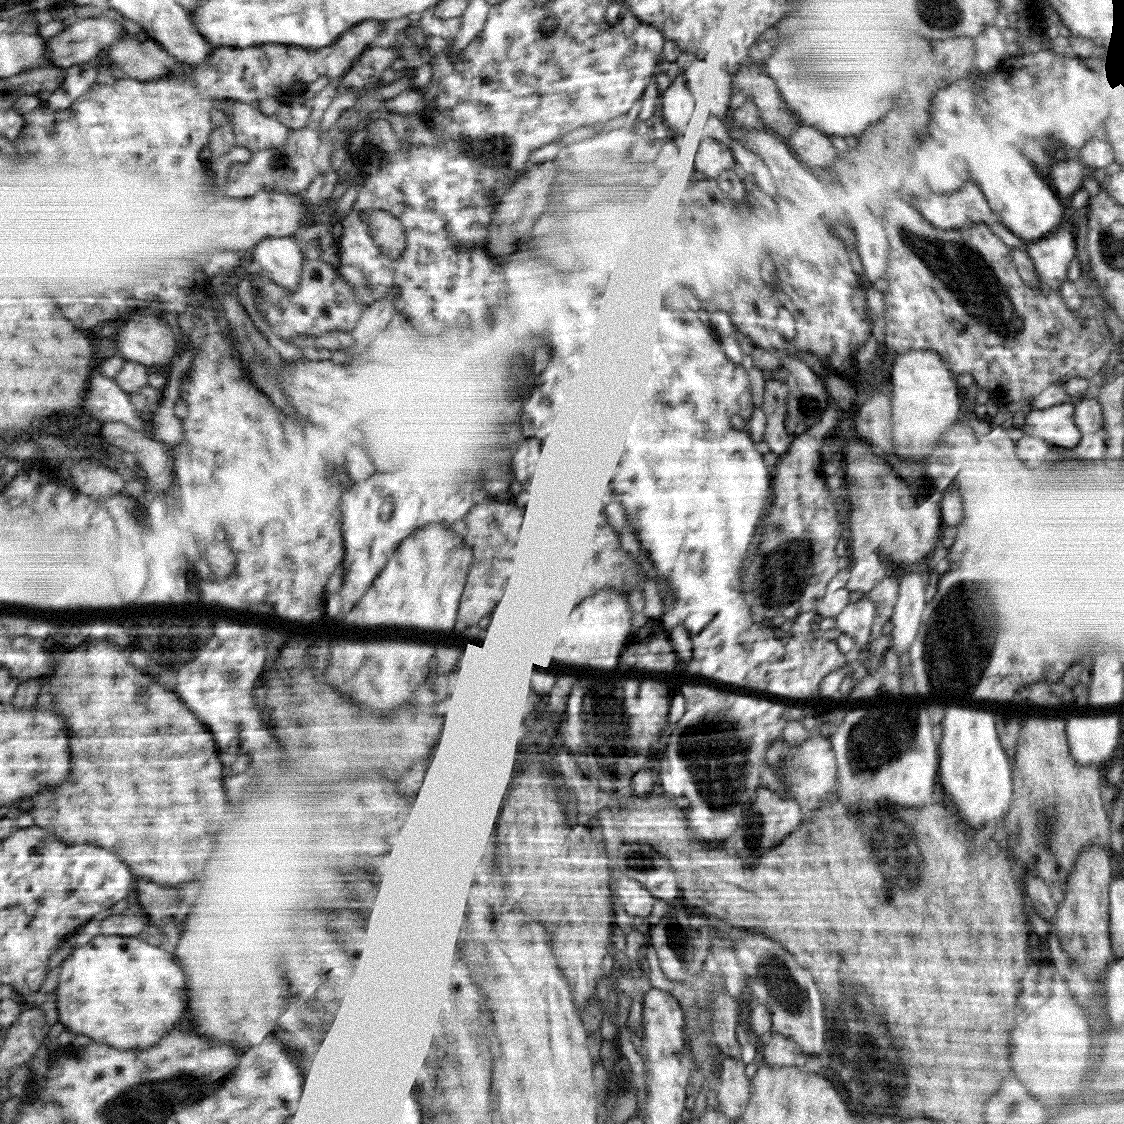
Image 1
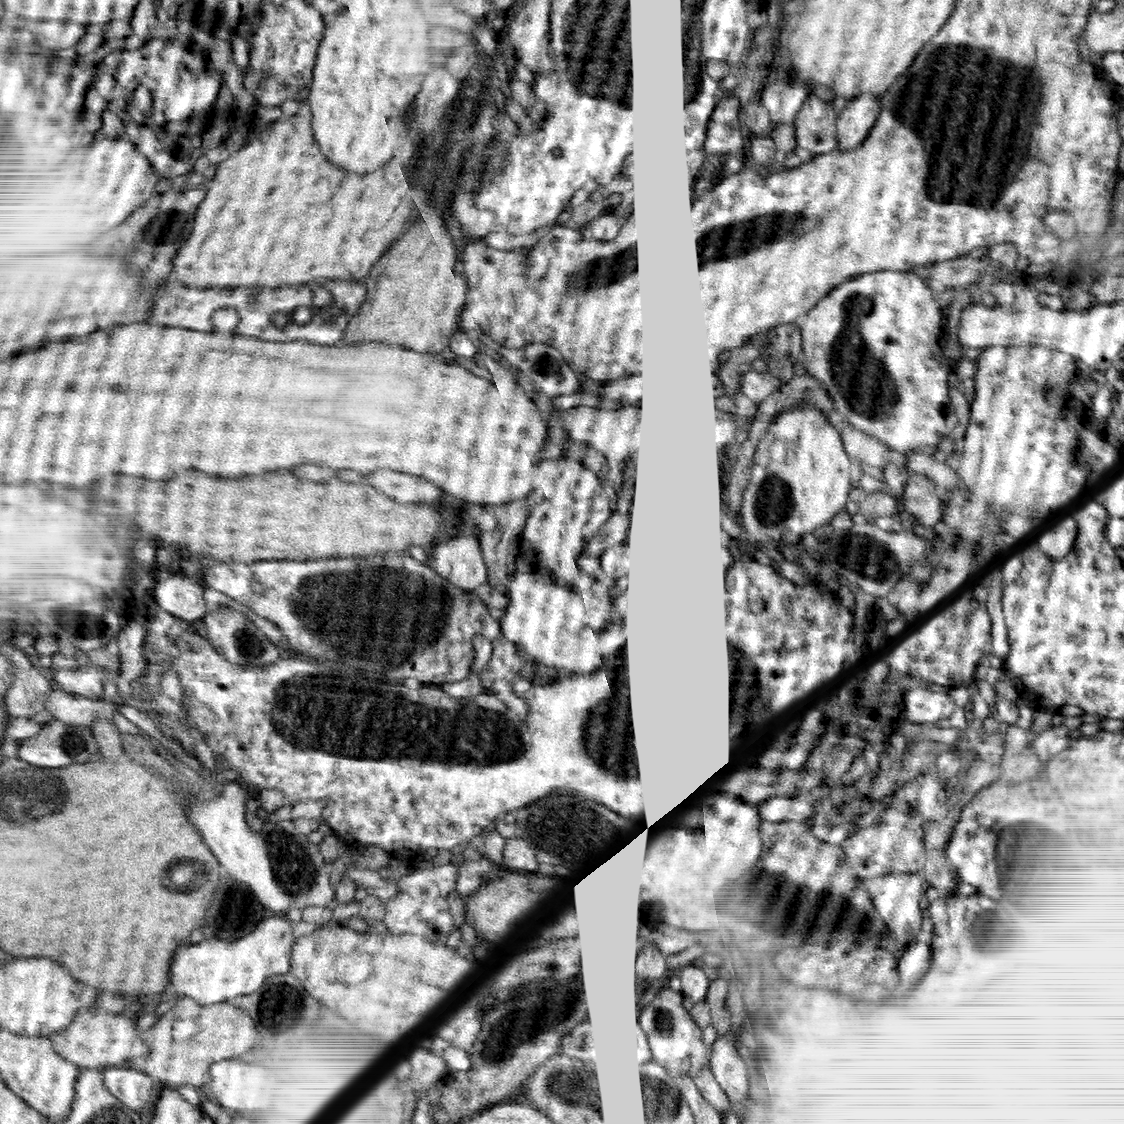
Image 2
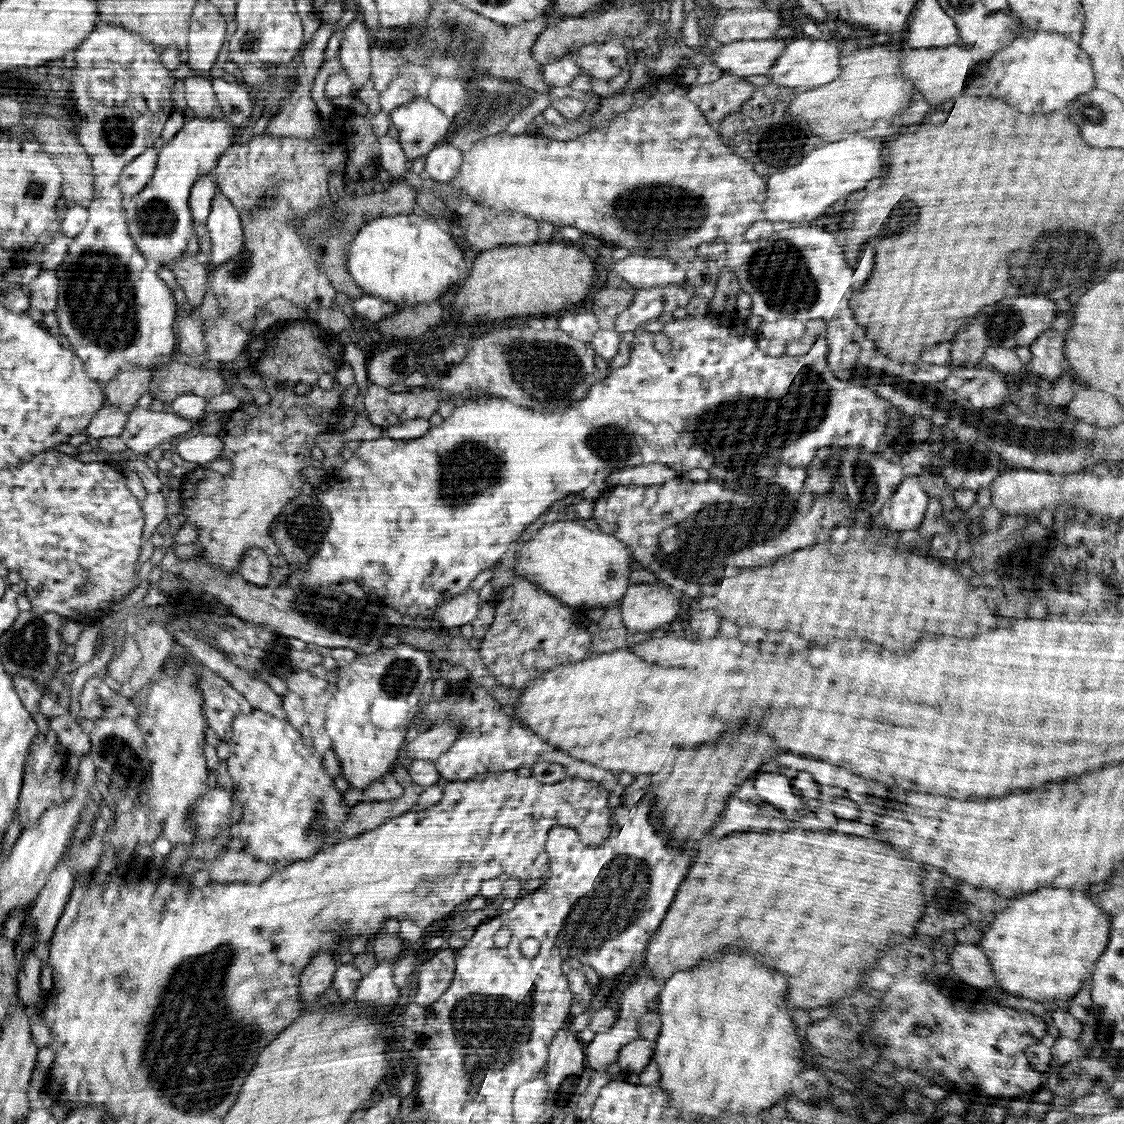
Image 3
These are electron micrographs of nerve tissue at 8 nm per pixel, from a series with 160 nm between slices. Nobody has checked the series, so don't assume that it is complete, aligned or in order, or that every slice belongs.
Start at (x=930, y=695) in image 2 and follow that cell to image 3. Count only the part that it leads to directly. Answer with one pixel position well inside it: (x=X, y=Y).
(x=200, y=449)

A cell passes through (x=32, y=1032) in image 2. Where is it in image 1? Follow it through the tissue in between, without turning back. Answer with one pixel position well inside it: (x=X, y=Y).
(x=1051, y=1044)

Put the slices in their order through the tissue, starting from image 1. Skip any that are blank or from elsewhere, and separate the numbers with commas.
1, 3, 2

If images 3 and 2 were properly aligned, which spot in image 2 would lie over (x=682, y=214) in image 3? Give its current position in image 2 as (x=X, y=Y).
(x=391, y=959)

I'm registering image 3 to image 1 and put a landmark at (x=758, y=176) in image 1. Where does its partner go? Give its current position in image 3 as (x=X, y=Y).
(x=200, y=373)

